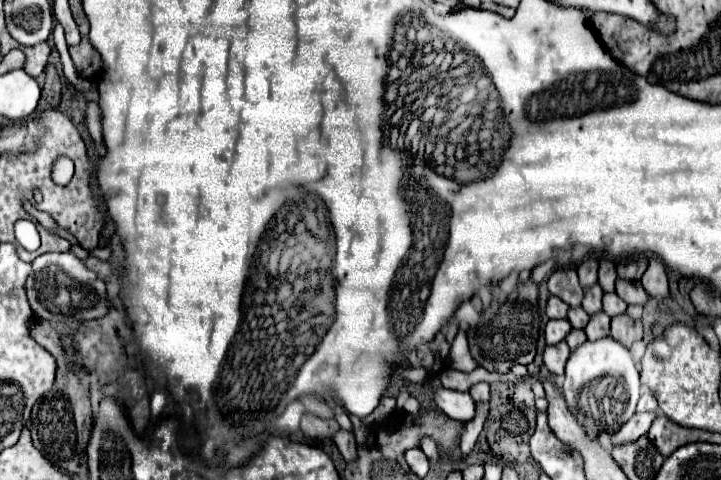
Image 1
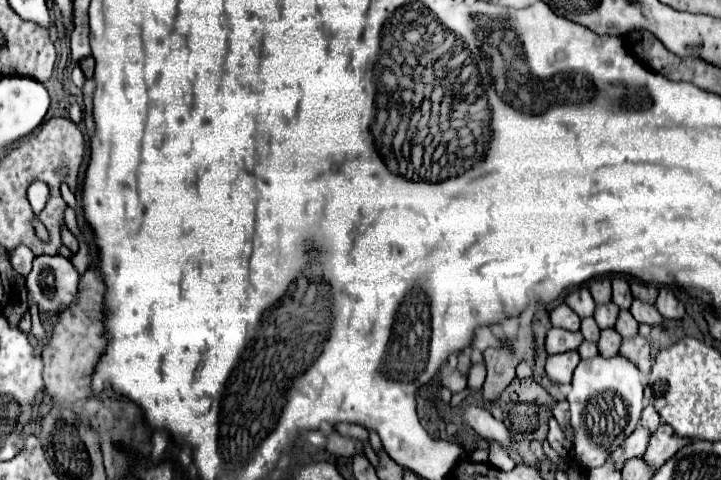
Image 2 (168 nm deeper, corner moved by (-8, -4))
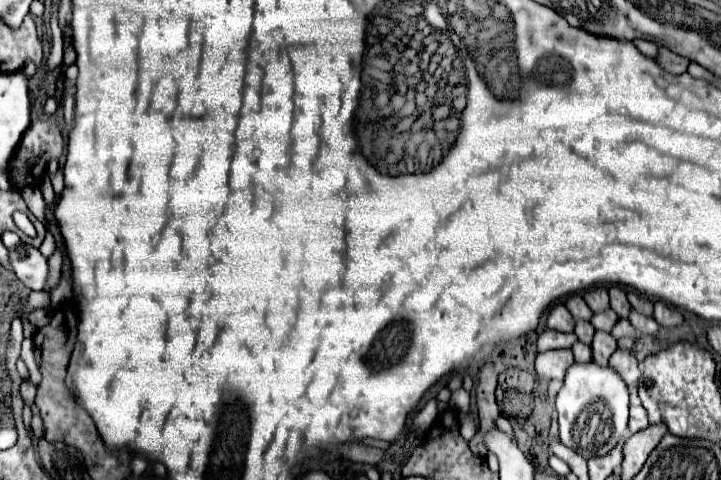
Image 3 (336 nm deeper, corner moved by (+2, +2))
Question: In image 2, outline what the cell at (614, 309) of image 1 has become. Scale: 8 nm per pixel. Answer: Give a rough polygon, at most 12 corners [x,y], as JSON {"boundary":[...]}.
{"boundary":[[622,310],[616,332],[622,338],[638,334],[638,322],[628,310]]}

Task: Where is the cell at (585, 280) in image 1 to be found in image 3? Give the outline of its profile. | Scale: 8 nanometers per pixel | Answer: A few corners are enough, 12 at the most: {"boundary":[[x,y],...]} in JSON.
{"boundary":[[592,286],[582,294],[592,312],[606,310],[608,288]]}

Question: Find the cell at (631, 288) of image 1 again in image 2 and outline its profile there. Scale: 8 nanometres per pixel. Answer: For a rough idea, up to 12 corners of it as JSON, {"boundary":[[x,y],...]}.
{"boundary":[[634,300],[632,316],[640,324],[660,326],[664,318],[654,306]]}

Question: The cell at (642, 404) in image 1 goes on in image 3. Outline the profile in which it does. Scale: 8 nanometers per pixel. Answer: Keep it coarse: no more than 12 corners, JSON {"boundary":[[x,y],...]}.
{"boundary":[[632,402],[629,431],[634,434],[648,426],[646,410],[640,402]]}

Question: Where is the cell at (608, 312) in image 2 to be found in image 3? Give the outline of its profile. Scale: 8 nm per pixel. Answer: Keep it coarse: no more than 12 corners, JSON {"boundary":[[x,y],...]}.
{"boundary":[[612,308],[594,314],[596,330],[610,332],[618,320]]}

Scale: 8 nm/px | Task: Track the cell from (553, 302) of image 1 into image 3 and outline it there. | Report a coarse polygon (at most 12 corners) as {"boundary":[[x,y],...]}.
{"boundary":[[564,304],[550,308],[548,328],[574,330],[574,318]]}

